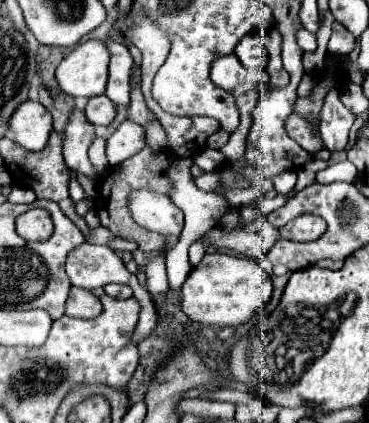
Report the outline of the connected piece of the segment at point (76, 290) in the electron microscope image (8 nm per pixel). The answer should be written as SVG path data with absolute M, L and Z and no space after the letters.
M71 287L69 299L67 299L67 311L69 317L79 317L79 319L93 319L101 313L101 301L87 289L81 287Z

